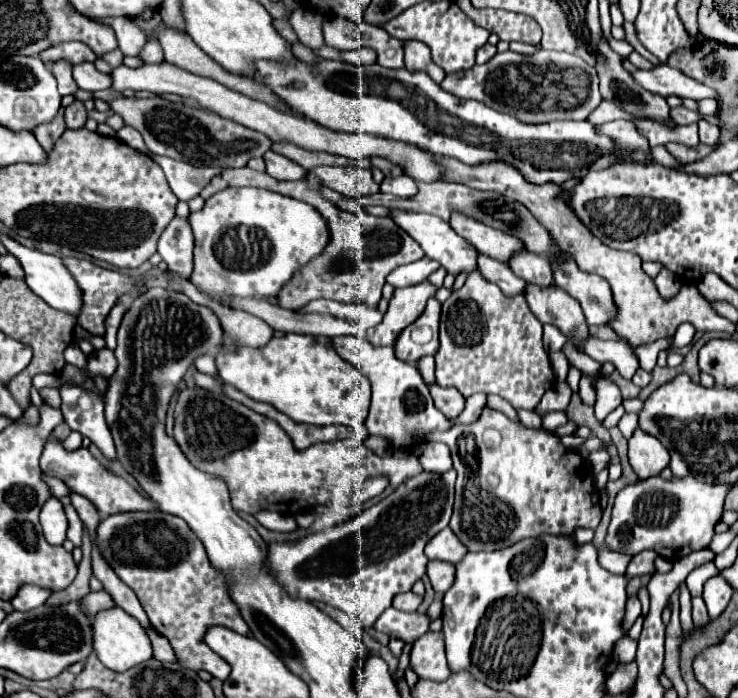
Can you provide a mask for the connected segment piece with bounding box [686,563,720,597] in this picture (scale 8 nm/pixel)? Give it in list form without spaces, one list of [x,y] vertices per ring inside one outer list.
[[[704,563],[700,567],[696,567],[688,577],[686,577],[686,587],[690,591],[692,597],[700,597],[702,589],[704,589],[704,581],[708,581],[708,577],[716,577],[720,575],[720,571],[716,569],[714,563]]]

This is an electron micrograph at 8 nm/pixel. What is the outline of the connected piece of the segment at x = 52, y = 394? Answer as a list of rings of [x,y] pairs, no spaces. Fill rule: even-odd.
[[[40,389],[40,397],[44,399],[44,403],[52,405],[54,409],[60,407],[60,393],[58,393],[58,389]]]

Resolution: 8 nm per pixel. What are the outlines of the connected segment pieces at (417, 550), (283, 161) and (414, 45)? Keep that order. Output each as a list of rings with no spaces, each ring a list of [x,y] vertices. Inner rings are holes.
[[[454,469],[446,473],[418,473],[348,523],[308,535],[302,541],[270,543],[268,565],[292,597],[324,601],[360,621],[364,629],[370,629],[380,613],[392,605],[392,597],[410,591],[426,573],[428,557],[424,555],[424,545],[448,527],[454,481]]]
[[[268,151],[264,155],[264,161],[266,161],[266,171],[270,177],[278,179],[278,181],[298,181],[306,175],[306,169],[296,165],[294,161],[290,161],[288,157],[284,155],[278,155],[274,151]]]
[[[420,41],[404,43],[404,65],[410,71],[426,71],[436,83],[440,83],[446,77],[446,73],[436,63],[432,63],[430,49]]]

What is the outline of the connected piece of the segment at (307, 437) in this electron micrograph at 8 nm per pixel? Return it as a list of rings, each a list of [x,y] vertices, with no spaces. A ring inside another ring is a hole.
[[[216,377],[216,379],[218,379],[222,391],[224,391],[228,397],[232,397],[234,401],[244,403],[248,409],[252,409],[252,411],[256,411],[256,413],[260,413],[260,415],[276,421],[276,423],[290,435],[290,439],[294,441],[296,449],[306,449],[306,447],[310,447],[310,445],[314,445],[314,443],[322,443],[322,441],[338,441],[338,439],[348,439],[348,437],[352,437],[352,431],[350,431],[348,427],[342,427],[342,425],[310,427],[310,425],[294,423],[290,417],[286,417],[284,413],[276,411],[272,405],[264,405],[264,403],[252,401],[252,399],[246,397],[242,391],[238,391],[238,389],[222,383],[220,377]]]

